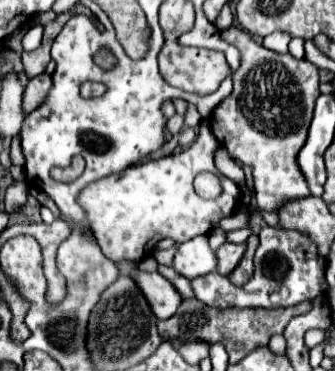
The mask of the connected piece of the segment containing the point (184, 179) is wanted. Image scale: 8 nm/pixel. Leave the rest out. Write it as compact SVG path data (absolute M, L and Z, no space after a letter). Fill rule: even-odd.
M206 122L202 124L194 144L184 152L130 166L120 174L88 184L78 194L78 204L82 204L82 210L86 212L88 228L110 260L140 262L148 254L152 242L156 244L166 236L178 244L186 242L198 234L208 234L218 226L220 218L234 214L236 202L240 198L240 186L216 170L214 150L218 148L219 142L208 125ZM204 170L216 174L222 182L222 192L214 200L204 200L194 192L192 182L196 174Z

